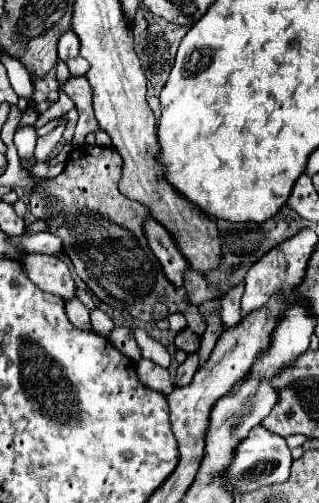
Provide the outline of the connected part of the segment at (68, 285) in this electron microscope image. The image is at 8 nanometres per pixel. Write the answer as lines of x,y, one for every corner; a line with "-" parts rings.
27,253
27,255
21,255
17,261
39,289
59,295
63,299
75,297
75,281
71,279
67,265
59,257

